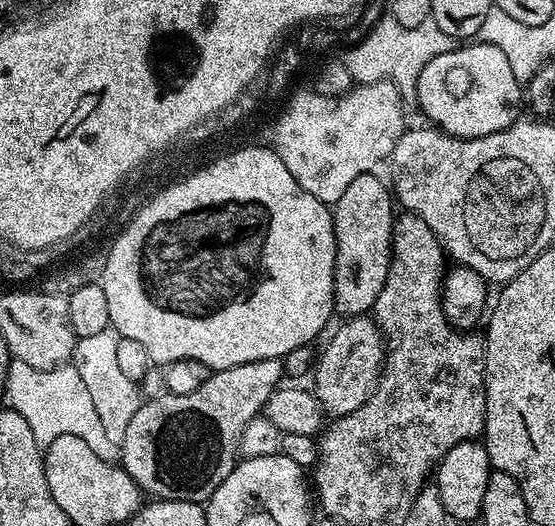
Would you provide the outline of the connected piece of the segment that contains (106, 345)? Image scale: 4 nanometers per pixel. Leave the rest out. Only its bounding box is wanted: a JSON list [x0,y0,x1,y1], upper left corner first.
[72,327,143,446]

